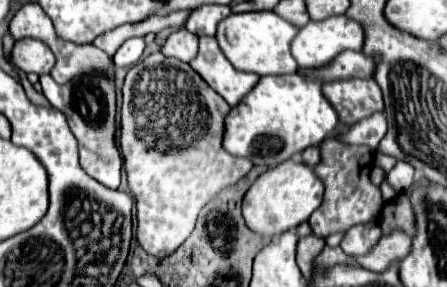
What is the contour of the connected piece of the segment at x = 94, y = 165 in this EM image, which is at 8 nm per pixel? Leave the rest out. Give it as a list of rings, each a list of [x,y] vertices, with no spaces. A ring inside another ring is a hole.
[[[88,73],[88,75],[72,79],[66,85],[58,85],[50,75],[42,75],[40,85],[42,85],[42,93],[50,101],[50,105],[66,115],[68,125],[78,139],[80,167],[92,179],[106,185],[108,189],[118,189],[122,159],[120,159],[120,151],[114,145],[114,135],[116,135],[114,81],[110,81],[108,77],[96,75],[96,73]]]

